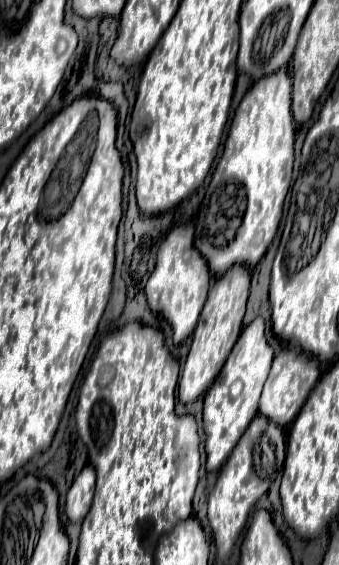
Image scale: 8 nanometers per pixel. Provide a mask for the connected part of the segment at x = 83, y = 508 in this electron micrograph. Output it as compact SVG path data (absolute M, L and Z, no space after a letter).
M87 465L73 481L69 493L67 493L67 505L65 505L65 513L69 517L71 523L79 523L83 521L83 517L87 515L91 501L93 501L93 493L95 493L95 469L91 465Z

